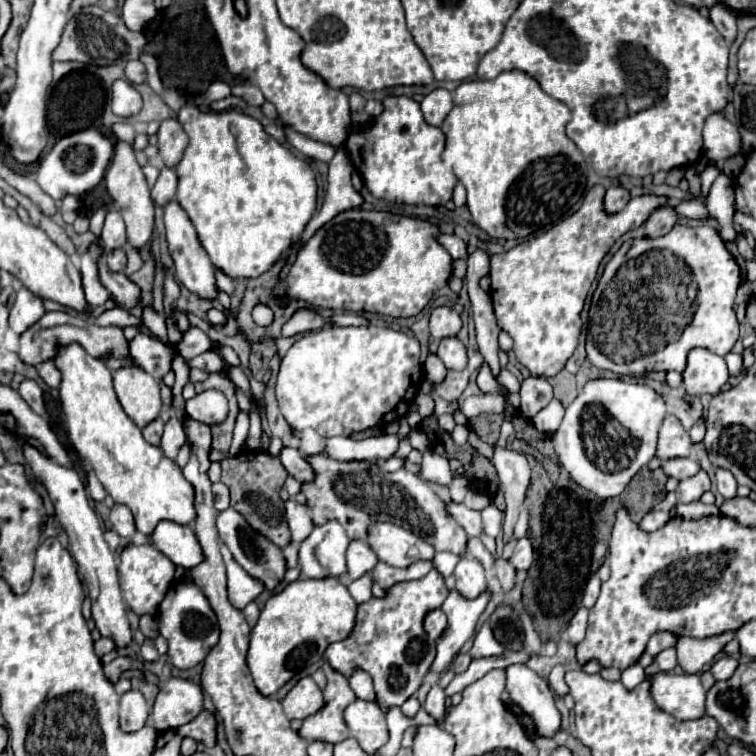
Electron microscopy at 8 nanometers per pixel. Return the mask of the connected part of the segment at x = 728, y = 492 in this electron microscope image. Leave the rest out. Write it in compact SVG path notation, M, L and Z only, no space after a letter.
M722 468L720 472L716 472L716 482L718 482L718 492L720 492L726 500L730 500L730 498L736 496L738 484L736 484L736 478L734 478L728 470Z

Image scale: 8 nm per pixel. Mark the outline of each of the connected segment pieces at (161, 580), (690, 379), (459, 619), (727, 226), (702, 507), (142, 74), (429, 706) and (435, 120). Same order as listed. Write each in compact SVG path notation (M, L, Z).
M152 544L126 546L120 556L120 588L130 610L134 610L138 616L156 614L166 590L174 580L174 572L176 572L176 566L156 546Z
M694 348L690 352L682 376L688 394L718 394L730 378L726 360L706 348Z
M452 590L448 594L446 602L442 604L442 610L448 616L448 626L446 626L444 634L438 638L436 658L430 668L432 672L442 674L452 664L452 660L456 658L460 648L474 636L476 622L480 618L480 614L484 612L488 600L490 600L488 592L480 594L474 600L462 598L456 590Z
M720 174L713 182L705 200L710 216L720 224L720 236L726 242L736 240L734 230L734 186L732 180L725 174Z
M678 502L674 508L674 516L686 518L686 520L700 520L706 516L718 516L720 508L718 506L708 506L702 502L690 502L690 504L682 504Z
M130 60L126 64L126 78L132 82L132 84L142 84L146 82L146 68L140 60Z
M432 686L432 690L428 692L426 696L426 702L424 702L424 708L430 716L434 716L438 722L444 722L444 714L446 714L446 706L444 706L444 690L440 686Z
M436 88L424 96L422 114L428 124L440 126L442 120L446 118L446 114L452 110L452 106L454 106L452 94L446 88Z

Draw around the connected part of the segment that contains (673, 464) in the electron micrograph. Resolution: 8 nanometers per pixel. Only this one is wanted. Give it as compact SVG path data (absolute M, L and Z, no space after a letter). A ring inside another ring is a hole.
M672 458L672 460L662 462L662 470L666 476L684 480L684 478L694 476L700 470L700 464L694 458Z

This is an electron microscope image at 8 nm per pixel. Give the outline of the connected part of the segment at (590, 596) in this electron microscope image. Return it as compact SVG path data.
M594 574L592 578L590 578L590 582L588 582L588 586L586 586L586 592L584 592L584 606L586 608L592 608L594 606L594 602L598 600L598 594L600 594L600 578Z

